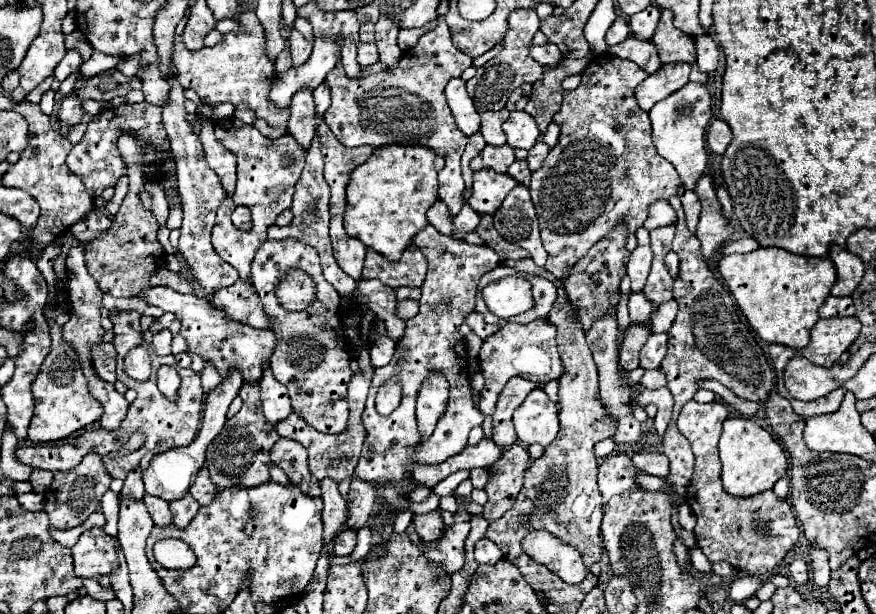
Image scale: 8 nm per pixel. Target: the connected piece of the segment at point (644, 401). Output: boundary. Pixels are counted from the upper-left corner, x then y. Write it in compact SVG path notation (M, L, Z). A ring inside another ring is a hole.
M659 388L659 390L641 390L633 402L635 406L645 408L647 404L655 404L658 412L654 418L654 426L659 436L663 437L667 426L673 414L673 398L671 392L667 388Z

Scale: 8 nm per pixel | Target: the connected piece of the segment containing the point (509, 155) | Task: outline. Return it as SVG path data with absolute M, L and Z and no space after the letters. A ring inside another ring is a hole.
M503 144L501 148L487 146L477 158L471 160L471 170L477 172L483 168L489 168L503 174L513 162L515 162L515 154L513 154L513 148L509 148L509 144Z

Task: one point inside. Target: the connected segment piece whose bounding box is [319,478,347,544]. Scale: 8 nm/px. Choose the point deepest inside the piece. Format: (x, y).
(334, 510)

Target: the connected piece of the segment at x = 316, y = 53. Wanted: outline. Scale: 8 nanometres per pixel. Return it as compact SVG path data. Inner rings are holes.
M315 40L313 54L305 64L291 68L273 80L269 102L273 102L281 110L287 110L291 106L291 98L295 96L295 92L315 90L325 80L325 76L335 68L339 48L341 46L337 44L337 40Z

